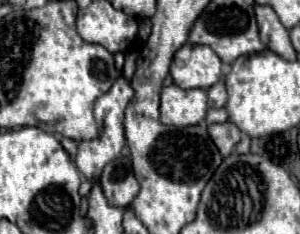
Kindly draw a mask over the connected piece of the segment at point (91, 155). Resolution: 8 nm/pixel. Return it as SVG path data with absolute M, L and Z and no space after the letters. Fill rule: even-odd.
M118 77L116 83L96 99L94 103L94 117L98 123L98 137L92 141L80 141L78 143L78 155L76 155L76 163L78 169L90 179L90 177L100 177L100 171L104 169L106 163L110 163L112 159L116 159L122 151L122 147L126 145L126 137L124 137L124 111L130 103L130 99L134 97L134 89L130 87L130 83L124 77Z

